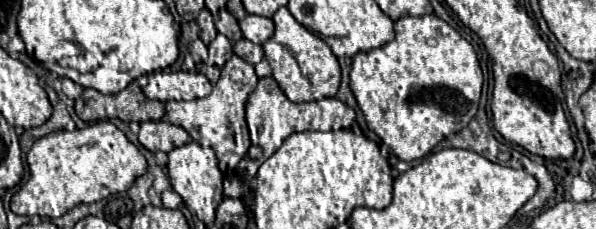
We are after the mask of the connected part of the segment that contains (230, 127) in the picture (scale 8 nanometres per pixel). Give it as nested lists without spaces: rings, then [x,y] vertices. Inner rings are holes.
[[[232,55],[232,59],[224,65],[222,75],[208,97],[194,99],[194,101],[168,101],[166,119],[174,125],[184,127],[188,135],[200,145],[212,147],[220,161],[222,173],[226,173],[228,169],[234,169],[240,163],[240,159],[246,157],[248,153],[250,135],[244,119],[244,105],[248,95],[256,89],[256,83],[258,83],[258,77],[254,73],[254,65],[246,63],[238,55]]]

